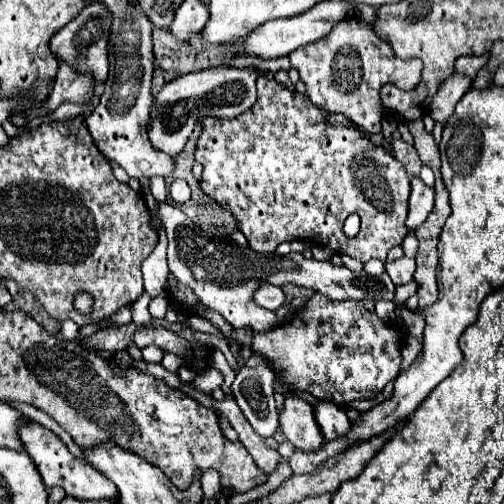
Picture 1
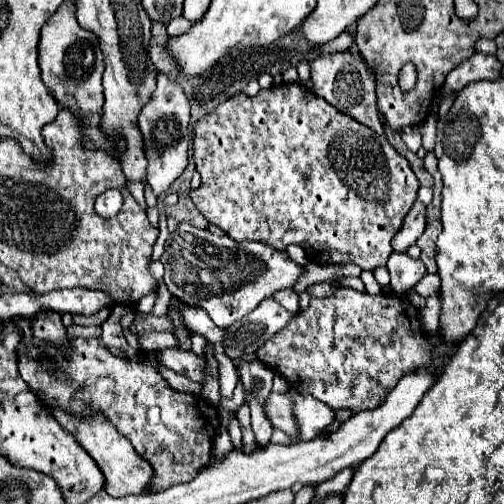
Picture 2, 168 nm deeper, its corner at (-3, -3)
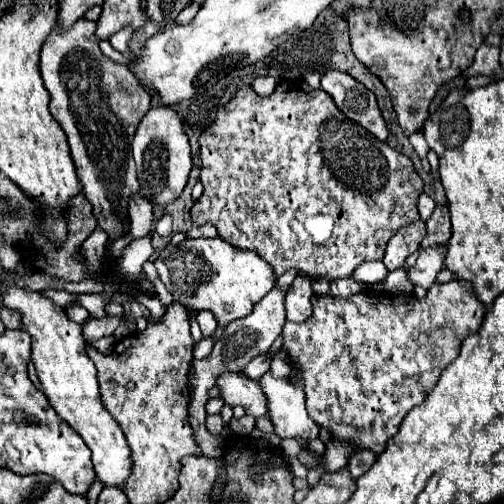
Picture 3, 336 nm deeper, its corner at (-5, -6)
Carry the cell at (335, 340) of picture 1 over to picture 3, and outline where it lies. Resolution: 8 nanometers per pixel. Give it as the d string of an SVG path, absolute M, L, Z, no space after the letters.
M451 280L451 282L445 282L445 284L433 284L427 292L427 296L423 300L417 300L415 296L407 294L399 294L399 296L393 296L393 294L373 294L373 292L359 292L359 294L353 294L353 296L347 296L347 298L335 298L335 296L313 296L311 298L311 304L313 304L313 314L301 322L301 324L295 324L295 322L285 322L283 326L283 346L281 350L287 352L289 360L295 364L297 370L301 370L301 376L303 376L303 390L307 394L307 410L309 410L309 416L319 424L319 426L325 426L331 430L333 438L339 438L339 440L347 440L351 444L359 444L361 448L369 448L373 450L375 454L383 452L385 450L385 444L391 436L397 434L397 428L401 424L401 420L407 416L407 412L411 408L415 408L417 404L421 404L425 400L425 396L429 394L429 390L433 390L433 386L437 384L441 372L459 356L459 350L461 350L461 342L465 340L465 336L469 334L475 334L479 328L481 328L481 322L483 322L483 314L485 314L485 308L483 304L475 298L473 294L473 286L471 282L463 282L463 280Z

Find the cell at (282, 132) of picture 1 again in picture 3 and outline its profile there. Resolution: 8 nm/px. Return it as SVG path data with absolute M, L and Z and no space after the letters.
M283 80L281 84L277 84L273 94L269 94L265 98L257 96L251 86L239 88L237 94L233 96L233 100L217 110L215 122L199 136L199 146L201 146L199 158L203 158L201 160L203 196L199 200L195 200L193 208L191 208L193 224L195 226L203 226L203 224L217 226L219 236L225 242L229 242L235 248L255 250L269 264L273 264L277 276L281 276L289 268L295 268L295 270L299 270L299 274L303 274L311 280L325 278L325 280L331 282L331 280L337 280L337 278L349 278L351 272L359 264L371 262L371 260L383 260L383 252L387 248L389 238L401 226L407 226L407 224L411 224L419 218L417 198L423 192L423 180L415 172L411 160L405 154L393 150L389 144L371 136L371 132L367 132L365 128L361 128L359 124L349 120L347 116L343 116L343 112L335 106L335 102L331 100L331 96L327 92L323 92L321 88L319 90L311 88L305 80Z

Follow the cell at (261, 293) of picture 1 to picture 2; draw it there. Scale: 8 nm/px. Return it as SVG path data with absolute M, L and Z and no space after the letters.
M281 289L277 291L273 297L277 297L277 301L291 313L295 315L299 311L299 295L293 289Z

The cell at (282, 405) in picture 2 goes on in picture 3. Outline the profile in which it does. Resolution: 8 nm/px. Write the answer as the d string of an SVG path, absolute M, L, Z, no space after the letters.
M243 372L221 374L217 386L223 392L225 404L243 406L249 416L255 416L255 420L267 416L267 398L263 396L263 388L259 388L259 382L247 378Z

